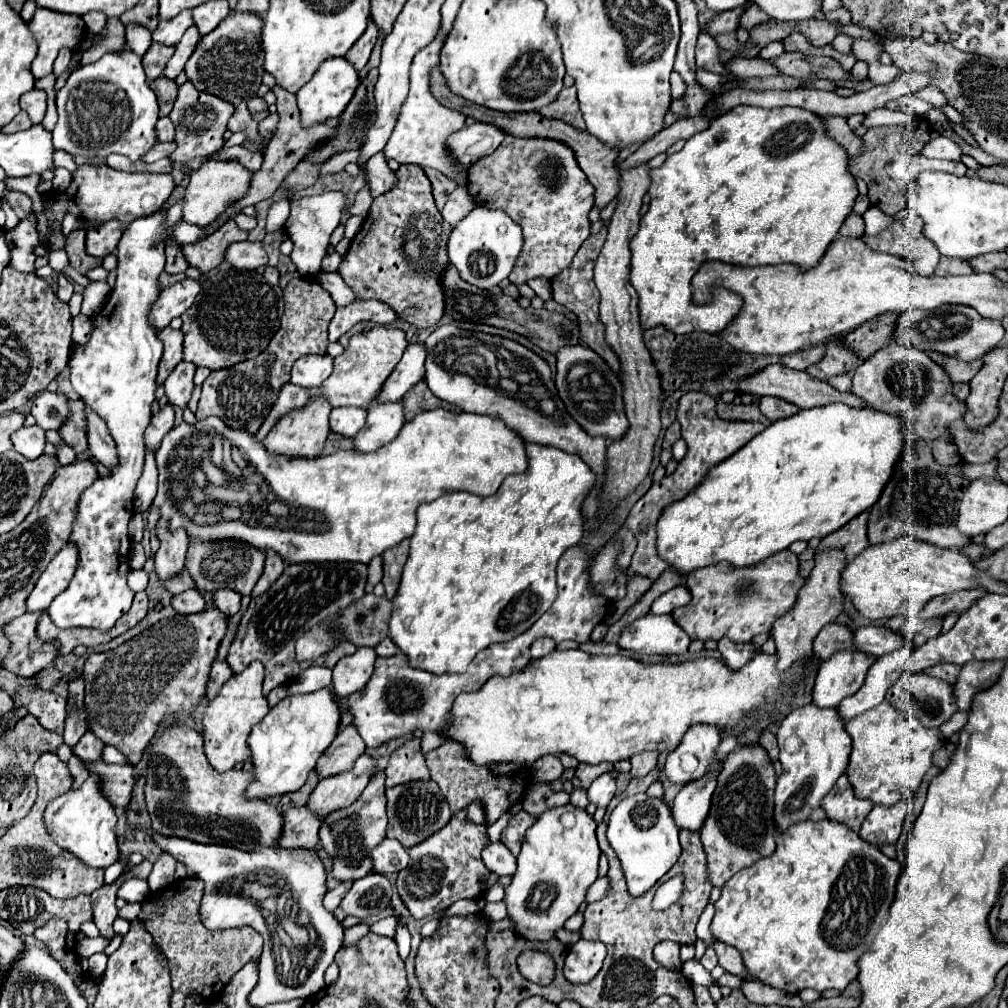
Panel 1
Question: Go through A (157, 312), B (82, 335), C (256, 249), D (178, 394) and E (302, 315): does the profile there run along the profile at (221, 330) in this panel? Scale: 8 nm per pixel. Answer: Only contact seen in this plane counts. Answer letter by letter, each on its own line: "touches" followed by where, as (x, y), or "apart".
A: touches (194, 300)
B: apart
C: touches (243, 269)
D: touches (190, 362)
E: touches (267, 344)

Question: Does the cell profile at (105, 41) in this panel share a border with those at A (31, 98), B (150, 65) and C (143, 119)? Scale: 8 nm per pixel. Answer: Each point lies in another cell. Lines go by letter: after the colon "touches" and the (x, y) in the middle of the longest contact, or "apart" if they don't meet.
A: apart
B: apart
C: touches (103, 55)

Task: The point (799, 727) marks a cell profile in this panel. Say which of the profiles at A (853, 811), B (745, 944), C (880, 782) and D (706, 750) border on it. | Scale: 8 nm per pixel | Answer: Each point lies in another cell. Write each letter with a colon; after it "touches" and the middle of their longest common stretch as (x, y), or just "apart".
A: touches (831, 788)
B: touches (793, 824)
C: touches (851, 746)
D: apart

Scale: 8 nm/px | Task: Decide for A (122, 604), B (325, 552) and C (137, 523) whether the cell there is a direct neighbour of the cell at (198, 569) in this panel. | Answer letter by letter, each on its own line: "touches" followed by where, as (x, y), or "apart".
A: apart
B: touches (229, 538)
C: apart

